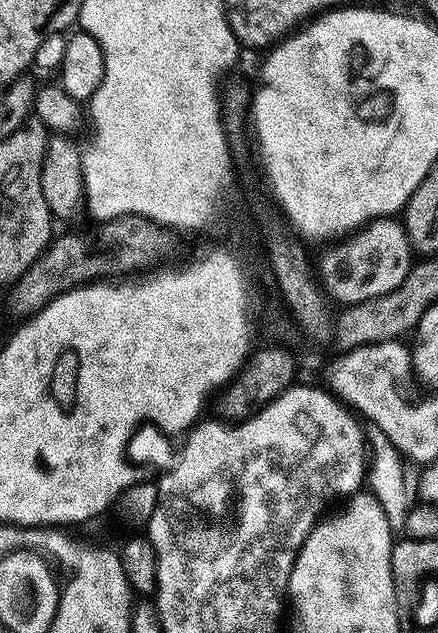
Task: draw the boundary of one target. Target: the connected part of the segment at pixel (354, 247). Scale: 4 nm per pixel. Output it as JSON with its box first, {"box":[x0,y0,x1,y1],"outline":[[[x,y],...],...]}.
{"box":[317,218,417,308],"outline":[[[381,218],[364,226],[328,250],[331,251],[324,256],[323,263],[317,266],[317,274],[327,297],[338,305],[340,302],[343,308],[360,306],[397,292],[417,265],[417,255],[407,229],[395,218]]]}

